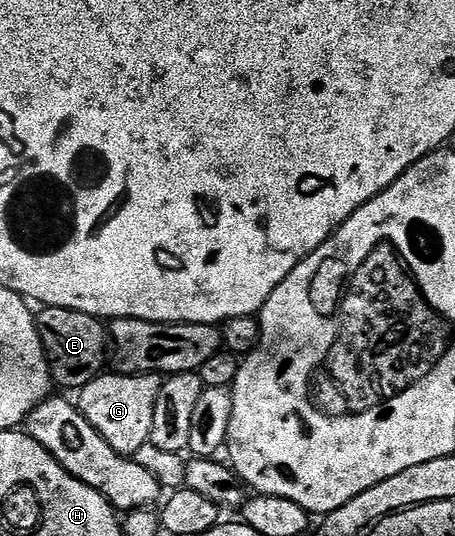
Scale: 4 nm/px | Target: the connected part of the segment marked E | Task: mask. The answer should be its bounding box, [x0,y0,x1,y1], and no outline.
[36,309,110,391]

